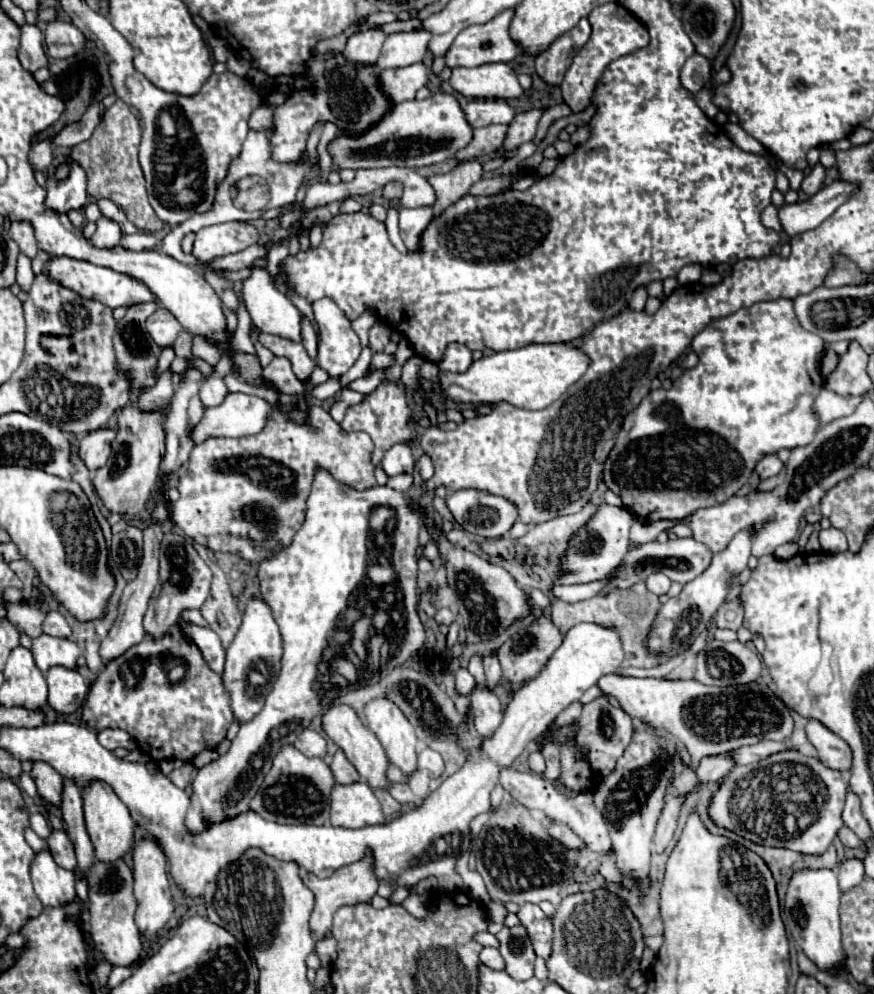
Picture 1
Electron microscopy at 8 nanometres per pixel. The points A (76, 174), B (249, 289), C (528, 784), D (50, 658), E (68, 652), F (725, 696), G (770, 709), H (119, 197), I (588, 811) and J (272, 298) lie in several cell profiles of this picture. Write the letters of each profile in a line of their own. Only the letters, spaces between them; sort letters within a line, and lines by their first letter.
A
B J
C I
D E
F G
H

